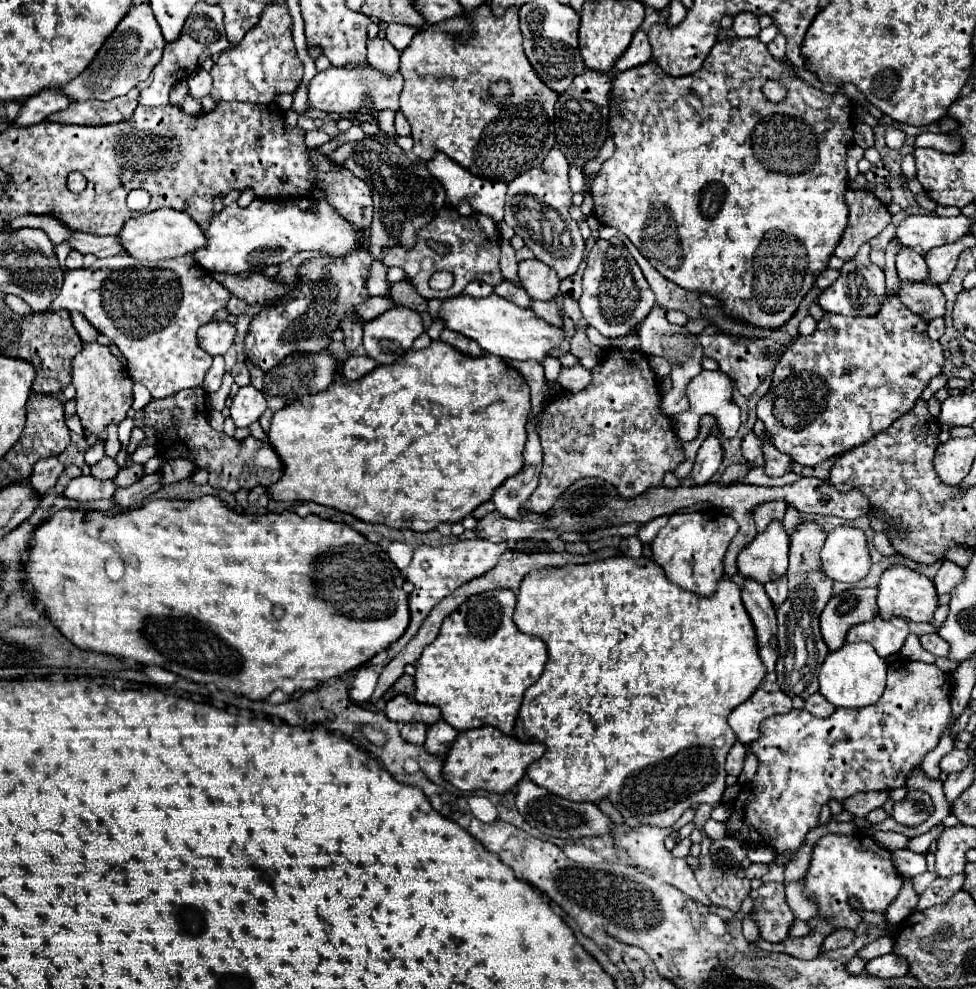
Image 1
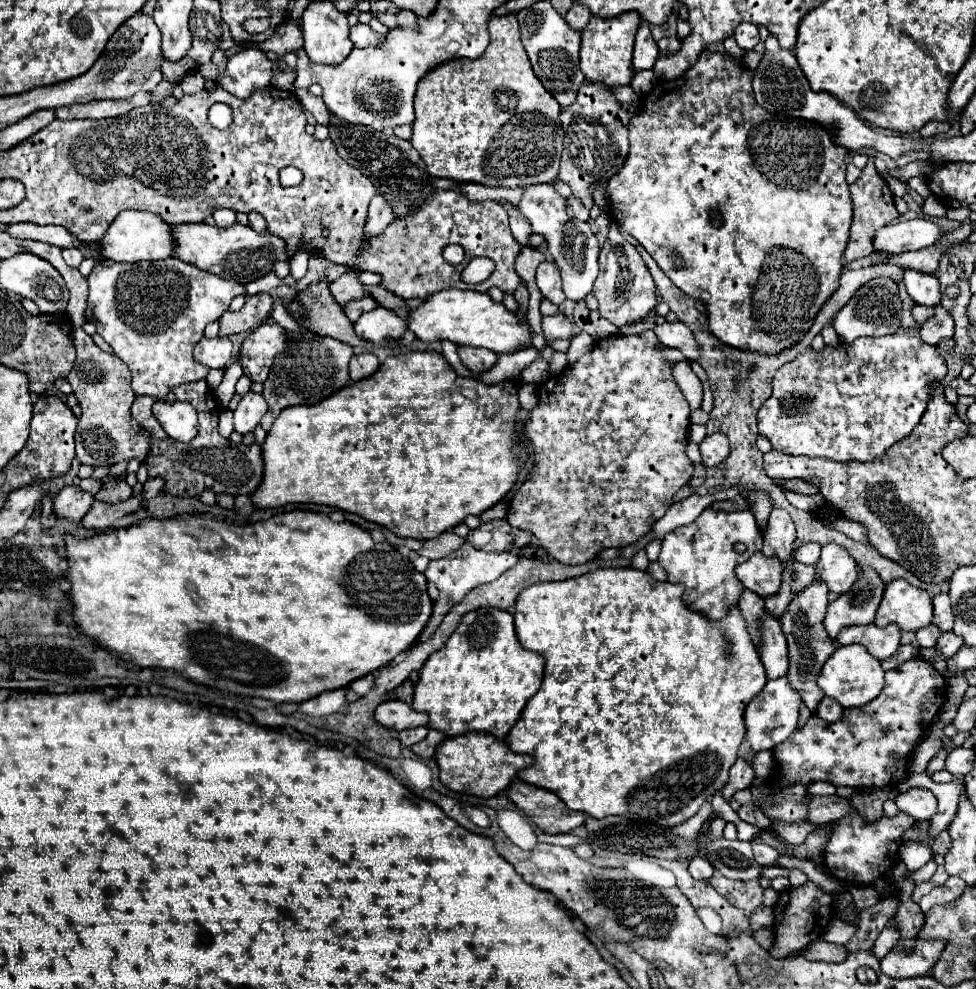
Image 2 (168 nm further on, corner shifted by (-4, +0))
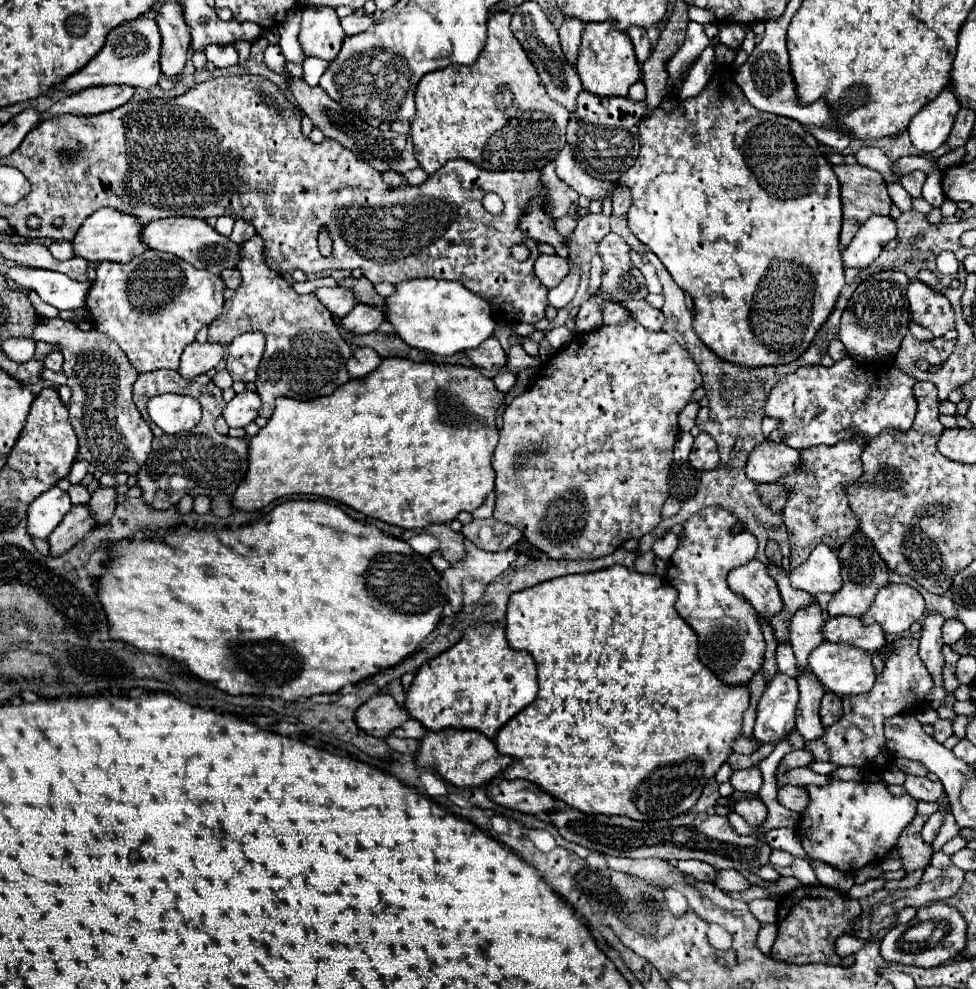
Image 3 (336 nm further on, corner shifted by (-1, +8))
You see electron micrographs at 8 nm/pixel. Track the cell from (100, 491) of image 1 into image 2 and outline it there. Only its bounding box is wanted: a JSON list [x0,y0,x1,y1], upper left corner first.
[53,486,93,522]

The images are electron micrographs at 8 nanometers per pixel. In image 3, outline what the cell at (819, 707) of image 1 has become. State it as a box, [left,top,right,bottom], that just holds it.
[820,692,842,726]

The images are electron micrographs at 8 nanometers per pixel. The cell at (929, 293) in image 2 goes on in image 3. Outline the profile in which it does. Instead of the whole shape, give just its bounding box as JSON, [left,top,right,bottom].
[908,280,954,338]

